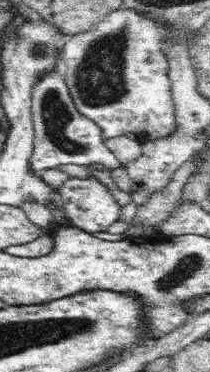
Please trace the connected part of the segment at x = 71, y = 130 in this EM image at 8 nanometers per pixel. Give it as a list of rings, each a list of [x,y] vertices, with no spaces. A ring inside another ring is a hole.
[[[61,70],[51,71],[34,84],[31,113],[34,119],[34,145],[27,164],[33,173],[67,163],[99,164],[110,170],[122,166],[117,156],[103,143],[100,127],[75,108]]]

